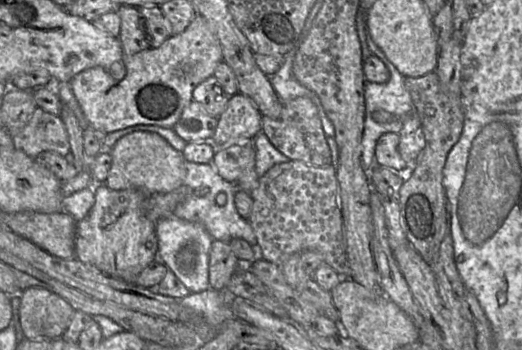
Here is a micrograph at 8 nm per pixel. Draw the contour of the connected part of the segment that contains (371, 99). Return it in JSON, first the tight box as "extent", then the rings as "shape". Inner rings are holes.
{"extent":[361,25,413,142],"shape":[[[366,25],[366,42],[373,55],[380,58],[390,72],[390,78],[385,83],[367,82],[364,86],[366,118],[361,142],[372,132],[369,130],[369,118],[372,118],[373,108],[383,109],[391,113],[404,124],[407,116],[413,110],[411,95],[404,83],[404,76],[387,60],[382,50],[372,41]]]}

